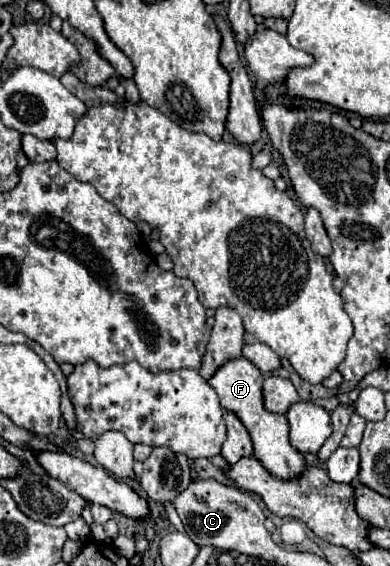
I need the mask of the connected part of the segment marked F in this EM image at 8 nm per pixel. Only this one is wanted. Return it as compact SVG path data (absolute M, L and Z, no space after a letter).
M238 357L238 359L224 363L208 383L218 393L220 405L228 411L234 411L238 415L238 419L244 423L244 427L248 429L252 443L254 443L252 455L262 463L262 467L266 471L270 471L272 475L276 475L276 479L296 479L296 477L304 475L306 459L298 449L294 449L290 445L290 439L288 439L290 431L288 431L286 415L270 413L264 407L262 381L264 381L264 375L260 373L260 369L254 367L246 357Z

